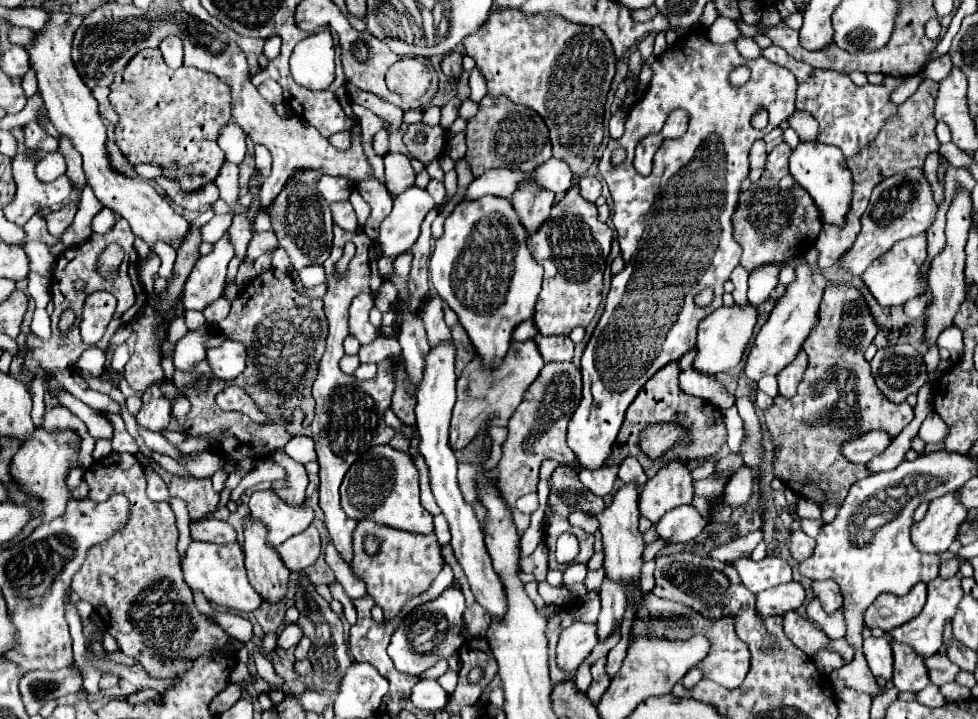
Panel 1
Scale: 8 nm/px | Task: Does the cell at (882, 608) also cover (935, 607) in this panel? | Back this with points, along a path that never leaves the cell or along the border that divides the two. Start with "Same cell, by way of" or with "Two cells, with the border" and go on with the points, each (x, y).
Two cells, with the border (887, 633), (912, 621), (921, 614), (928, 595), (927, 584)

